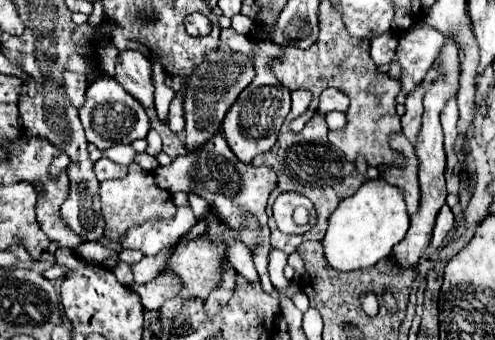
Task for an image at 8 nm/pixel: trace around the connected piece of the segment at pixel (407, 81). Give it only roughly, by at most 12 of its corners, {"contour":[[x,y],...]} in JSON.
{"contour":[[426,23],[400,35],[402,91],[422,83],[444,35]]}

